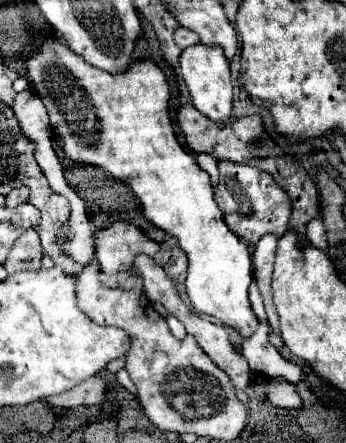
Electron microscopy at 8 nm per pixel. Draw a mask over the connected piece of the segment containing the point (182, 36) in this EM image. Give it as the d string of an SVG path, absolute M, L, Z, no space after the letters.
M180 26L180 28L174 32L174 40L176 40L176 44L178 44L180 48L188 48L188 46L198 44L198 42L200 42L200 36L198 36L194 30Z

